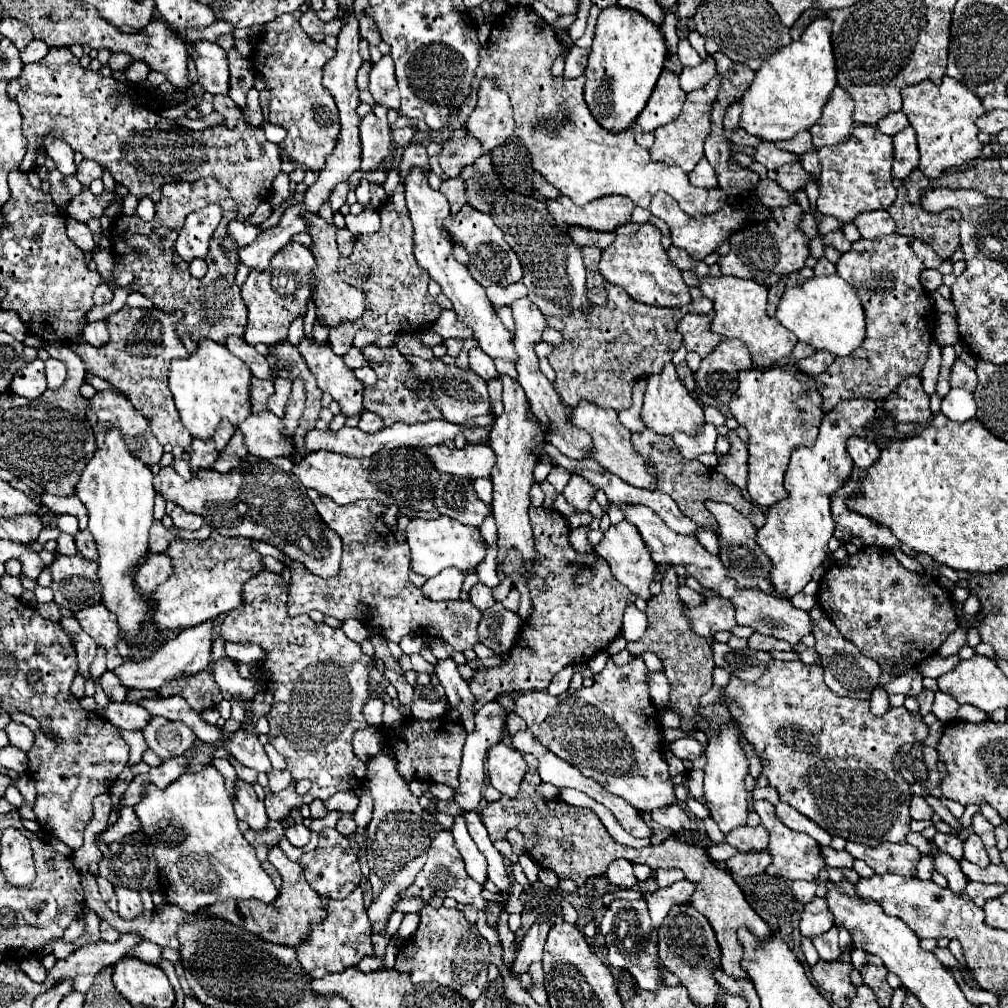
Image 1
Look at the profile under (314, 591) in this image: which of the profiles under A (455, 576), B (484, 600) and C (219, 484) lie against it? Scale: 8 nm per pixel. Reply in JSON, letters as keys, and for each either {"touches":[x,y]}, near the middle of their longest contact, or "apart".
{"A":{"touches":[435,601]},"B":{"touches":[474,606]},"C":{"touches":[322,576]}}

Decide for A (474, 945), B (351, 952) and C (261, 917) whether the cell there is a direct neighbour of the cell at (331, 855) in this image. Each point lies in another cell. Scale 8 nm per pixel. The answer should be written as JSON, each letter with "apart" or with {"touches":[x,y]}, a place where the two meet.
{"A":"apart","B":{"touches":[346,896]},"C":{"touches":[307,880]}}

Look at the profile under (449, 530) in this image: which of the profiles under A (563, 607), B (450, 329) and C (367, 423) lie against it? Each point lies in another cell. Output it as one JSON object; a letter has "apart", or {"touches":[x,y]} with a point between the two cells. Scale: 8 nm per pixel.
{"A":"apart","B":"apart","C":"apart"}

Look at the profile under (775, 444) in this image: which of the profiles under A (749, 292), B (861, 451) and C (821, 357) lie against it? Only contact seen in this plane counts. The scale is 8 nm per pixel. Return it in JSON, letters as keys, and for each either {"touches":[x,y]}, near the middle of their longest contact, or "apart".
{"A":{"touches":[763,367]},"B":"apart","C":{"touches":[802,373]}}

